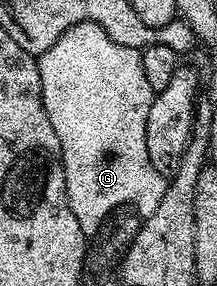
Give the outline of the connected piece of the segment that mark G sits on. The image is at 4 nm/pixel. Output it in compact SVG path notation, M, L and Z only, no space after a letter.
M85 20L68 28L59 42L55 42L55 46L39 57L37 69L47 118L51 118L55 134L59 134L67 198L83 231L87 234L96 233L106 223L110 213L117 210L112 208L128 200L133 200L134 206L141 208L137 210L142 217L155 214L155 206L163 202L167 176L151 166L151 158L147 154L147 114L155 93L151 82L147 82L143 74L140 51L115 42L99 25Z

